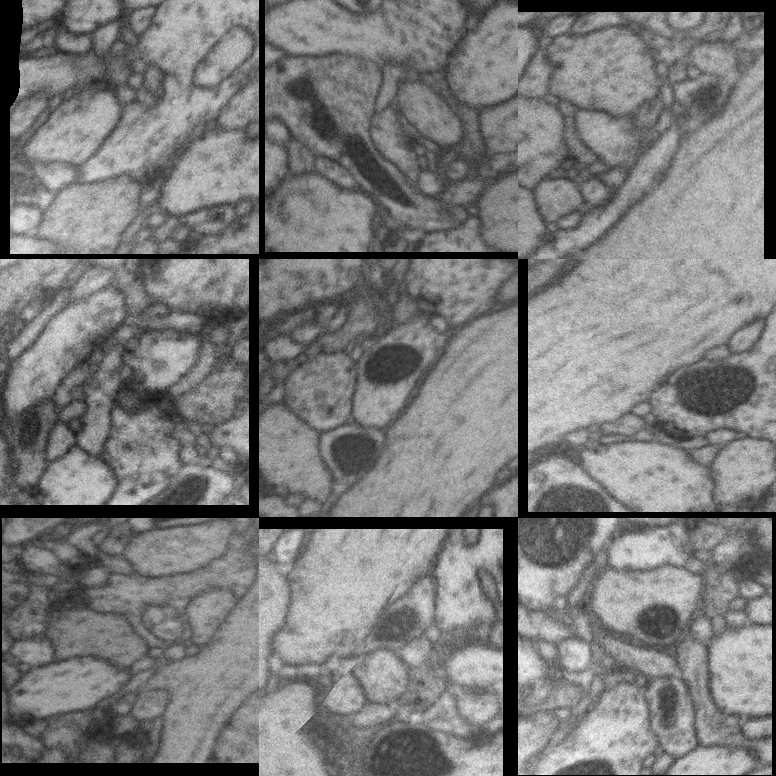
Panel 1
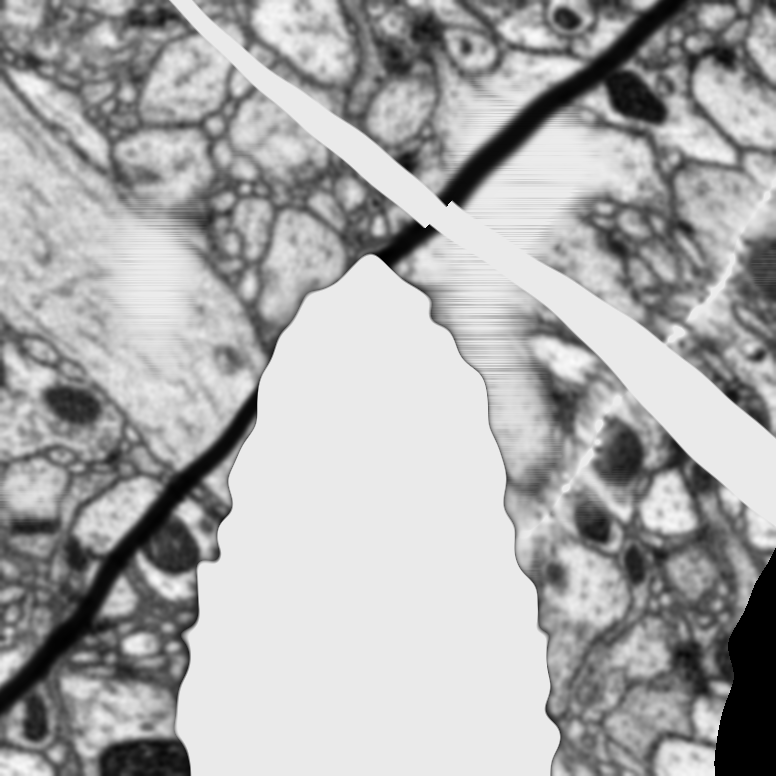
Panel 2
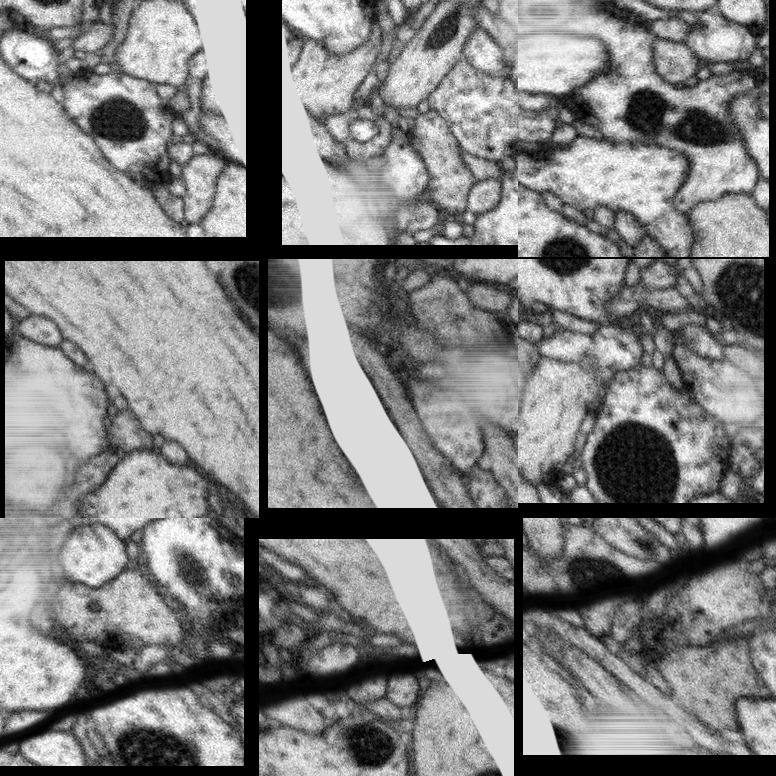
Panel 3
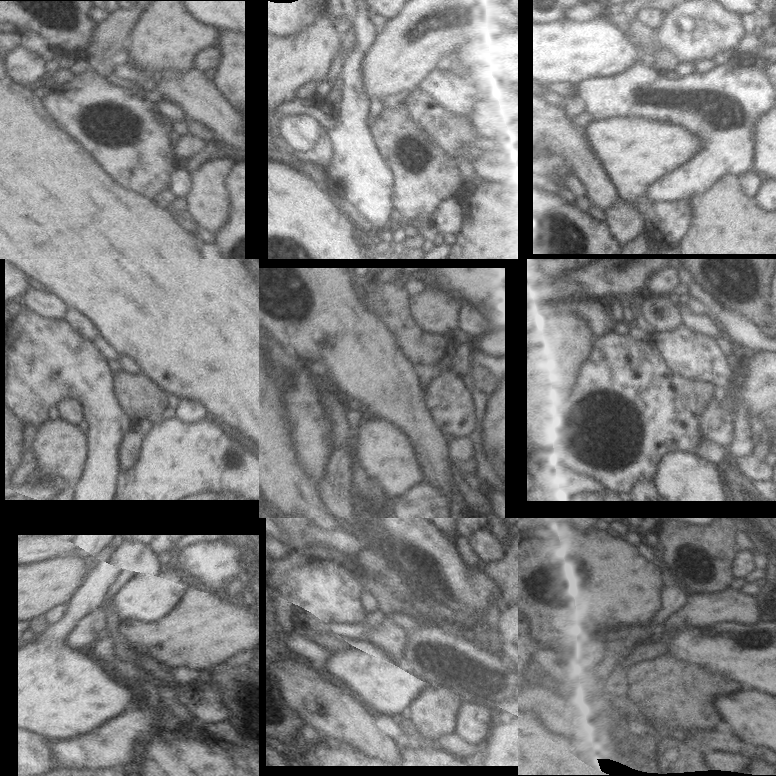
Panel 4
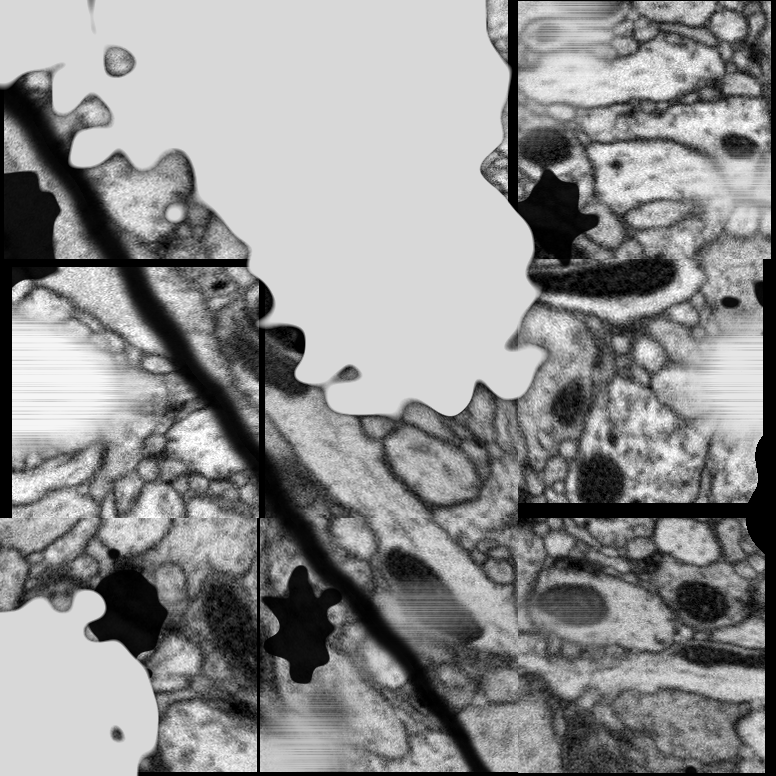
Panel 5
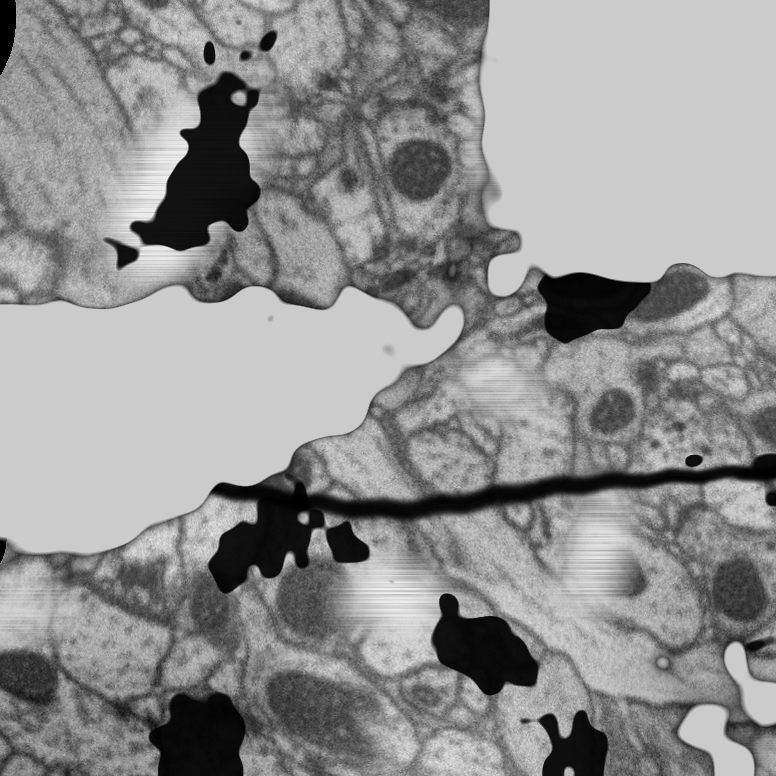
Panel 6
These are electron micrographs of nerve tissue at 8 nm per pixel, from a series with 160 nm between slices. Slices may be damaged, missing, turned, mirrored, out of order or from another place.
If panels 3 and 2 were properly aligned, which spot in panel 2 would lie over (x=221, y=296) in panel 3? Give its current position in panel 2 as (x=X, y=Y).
(x=247, y=333)

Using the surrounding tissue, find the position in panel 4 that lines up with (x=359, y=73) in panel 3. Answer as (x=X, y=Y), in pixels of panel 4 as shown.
(x=309, y=76)

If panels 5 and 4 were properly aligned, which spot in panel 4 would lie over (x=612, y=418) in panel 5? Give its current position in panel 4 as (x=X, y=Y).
(x=622, y=374)

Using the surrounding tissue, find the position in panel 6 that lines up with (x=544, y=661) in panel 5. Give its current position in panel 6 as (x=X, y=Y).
(x=577, y=636)

